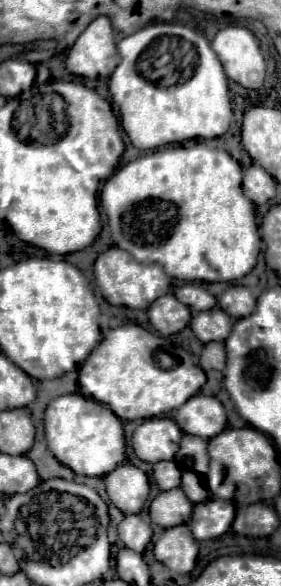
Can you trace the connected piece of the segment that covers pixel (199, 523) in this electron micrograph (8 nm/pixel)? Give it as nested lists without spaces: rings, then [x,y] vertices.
[[[210,498],[194,506],[194,514],[190,520],[192,534],[198,542],[218,538],[230,530],[234,520],[234,502],[224,502],[220,498]]]

